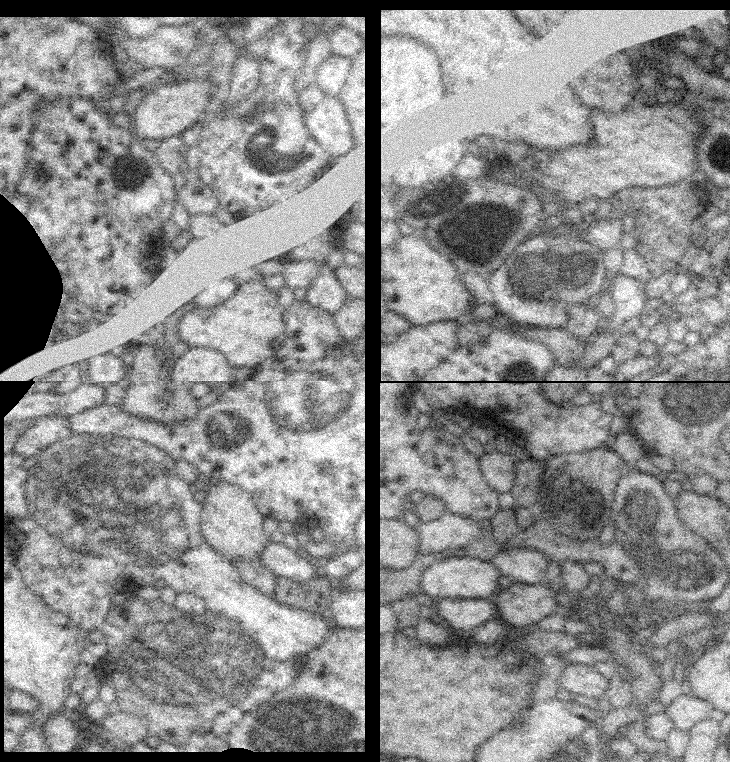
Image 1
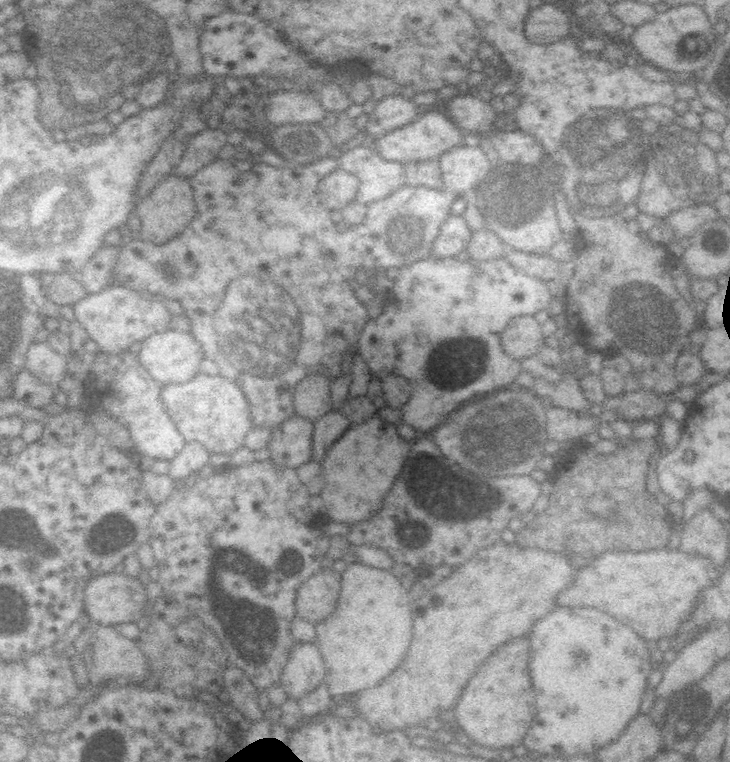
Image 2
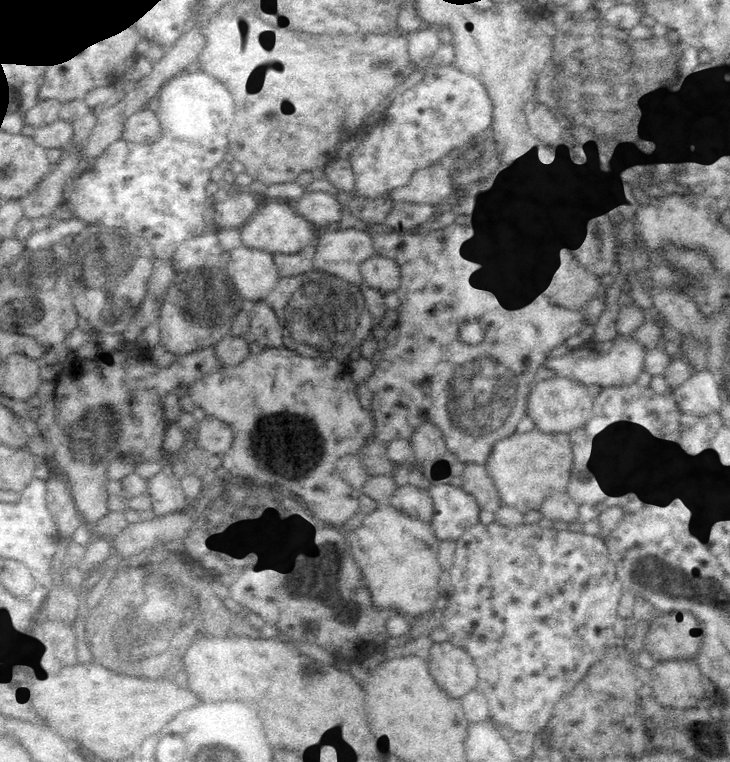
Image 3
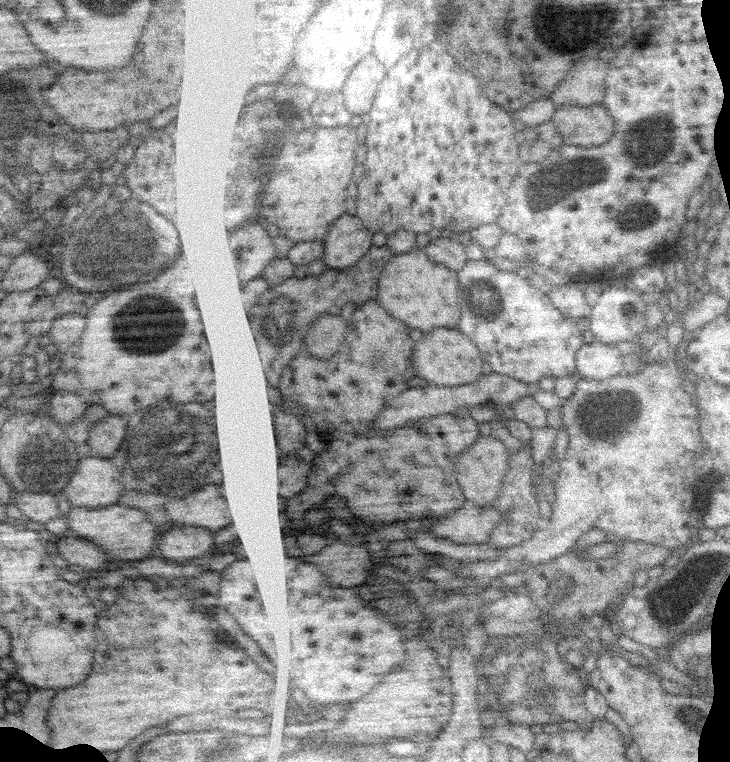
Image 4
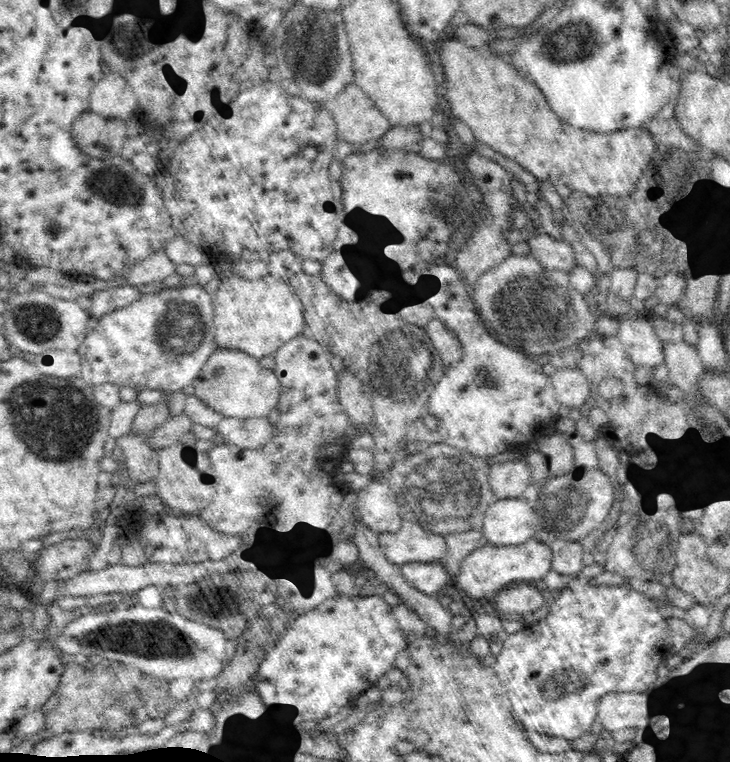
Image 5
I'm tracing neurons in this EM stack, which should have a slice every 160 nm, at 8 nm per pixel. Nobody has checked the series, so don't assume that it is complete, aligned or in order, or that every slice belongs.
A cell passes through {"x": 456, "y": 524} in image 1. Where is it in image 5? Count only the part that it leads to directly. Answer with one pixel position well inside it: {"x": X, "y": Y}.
{"x": 412, "y": 542}

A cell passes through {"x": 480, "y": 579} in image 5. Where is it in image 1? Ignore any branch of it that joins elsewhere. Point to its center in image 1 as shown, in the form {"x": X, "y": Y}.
{"x": 462, "y": 577}

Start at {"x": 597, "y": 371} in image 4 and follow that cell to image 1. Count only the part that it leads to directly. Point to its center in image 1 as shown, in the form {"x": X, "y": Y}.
{"x": 104, "y": 369}

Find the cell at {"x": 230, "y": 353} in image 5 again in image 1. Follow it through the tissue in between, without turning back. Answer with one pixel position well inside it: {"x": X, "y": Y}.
{"x": 201, "y": 372}

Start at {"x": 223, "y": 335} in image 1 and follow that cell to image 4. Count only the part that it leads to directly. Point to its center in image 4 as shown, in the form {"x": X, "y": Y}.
{"x": 418, "y": 293}

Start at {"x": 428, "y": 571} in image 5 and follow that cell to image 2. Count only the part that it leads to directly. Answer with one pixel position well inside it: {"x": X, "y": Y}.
{"x": 392, "y": 111}

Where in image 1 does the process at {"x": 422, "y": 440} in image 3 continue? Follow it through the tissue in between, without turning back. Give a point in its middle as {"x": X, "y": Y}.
{"x": 356, "y": 313}

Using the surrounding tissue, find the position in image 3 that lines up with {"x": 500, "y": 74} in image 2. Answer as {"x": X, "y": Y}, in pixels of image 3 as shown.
{"x": 205, "y": 175}

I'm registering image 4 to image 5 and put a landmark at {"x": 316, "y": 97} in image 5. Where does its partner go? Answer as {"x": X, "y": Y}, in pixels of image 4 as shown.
{"x": 396, "y": 68}

